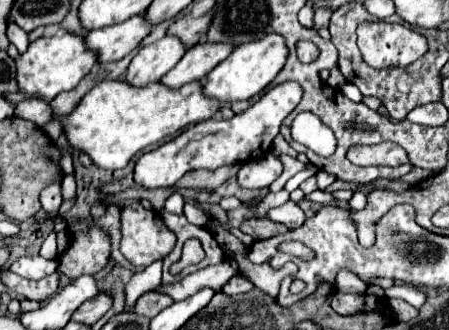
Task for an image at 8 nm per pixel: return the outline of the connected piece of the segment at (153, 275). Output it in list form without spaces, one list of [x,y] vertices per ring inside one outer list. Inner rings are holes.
[[[156,261],[144,271],[138,271],[130,277],[130,281],[126,283],[126,291],[124,291],[124,311],[126,313],[132,311],[134,301],[144,291],[154,291],[160,285],[160,275],[162,275],[162,261]]]

